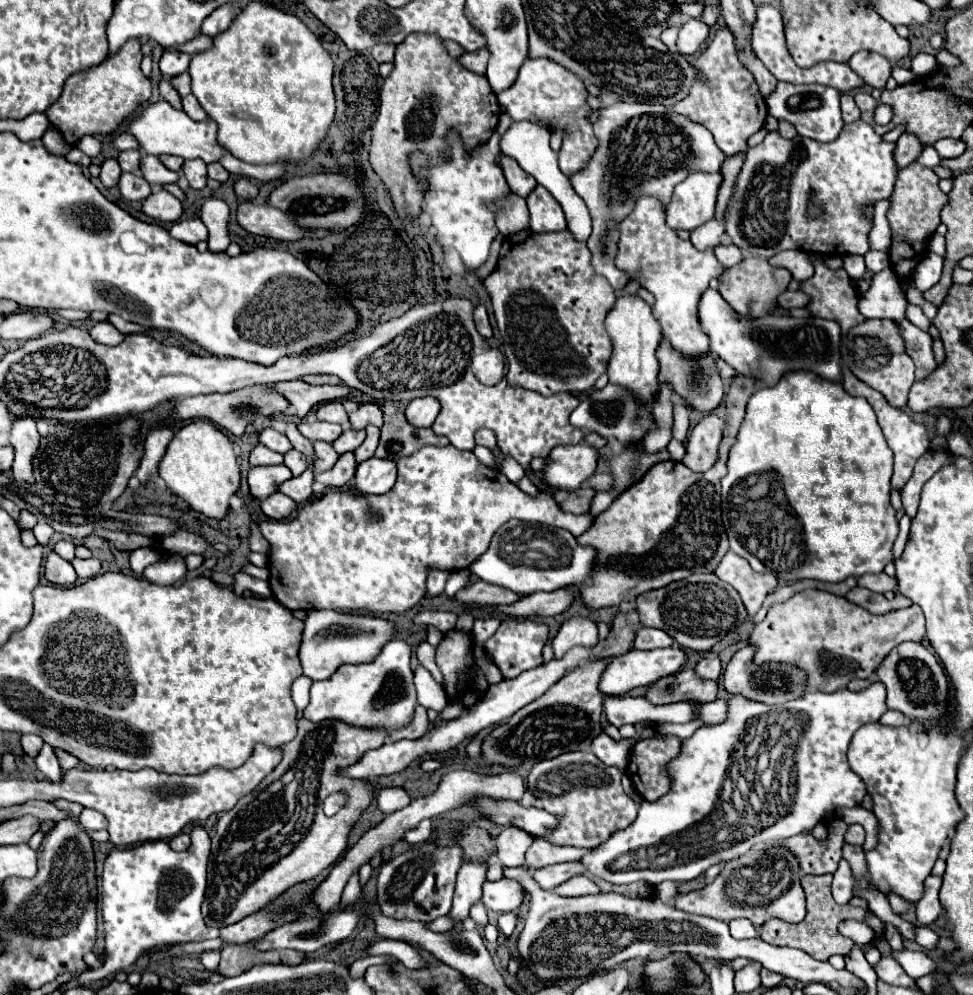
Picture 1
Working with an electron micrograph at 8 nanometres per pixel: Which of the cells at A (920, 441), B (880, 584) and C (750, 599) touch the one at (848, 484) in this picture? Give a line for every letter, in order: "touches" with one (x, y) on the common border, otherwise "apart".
A: touches (879, 425)
B: touches (870, 574)
C: touches (753, 568)

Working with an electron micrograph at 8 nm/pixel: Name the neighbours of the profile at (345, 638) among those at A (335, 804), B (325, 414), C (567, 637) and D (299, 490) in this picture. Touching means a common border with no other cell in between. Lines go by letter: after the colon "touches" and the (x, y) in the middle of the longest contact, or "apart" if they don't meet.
A: apart
B: apart
C: apart
D: apart

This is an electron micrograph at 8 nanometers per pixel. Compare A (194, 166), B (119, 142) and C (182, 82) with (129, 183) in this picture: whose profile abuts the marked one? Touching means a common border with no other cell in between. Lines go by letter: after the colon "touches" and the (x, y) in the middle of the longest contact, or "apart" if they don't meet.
A: apart
B: apart
C: apart

